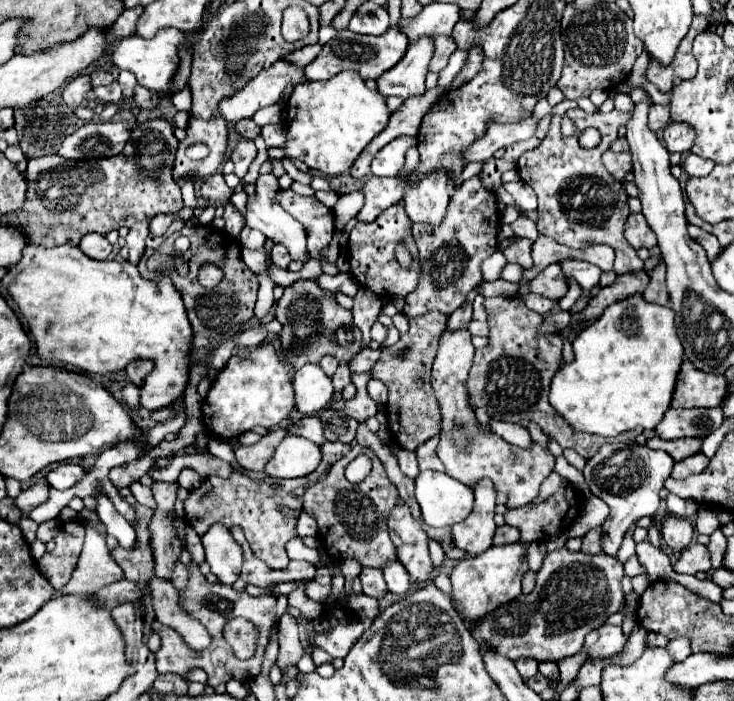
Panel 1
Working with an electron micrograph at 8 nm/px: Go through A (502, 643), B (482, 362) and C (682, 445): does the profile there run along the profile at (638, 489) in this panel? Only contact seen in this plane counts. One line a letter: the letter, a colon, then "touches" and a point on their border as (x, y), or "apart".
A: touches (608, 554)
B: touches (598, 450)
C: touches (661, 450)

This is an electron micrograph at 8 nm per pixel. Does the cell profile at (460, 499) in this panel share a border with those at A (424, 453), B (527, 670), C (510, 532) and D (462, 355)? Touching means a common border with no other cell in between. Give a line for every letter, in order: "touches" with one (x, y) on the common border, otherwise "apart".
A: touches (433, 470)
B: apart
C: apart
D: touches (457, 479)

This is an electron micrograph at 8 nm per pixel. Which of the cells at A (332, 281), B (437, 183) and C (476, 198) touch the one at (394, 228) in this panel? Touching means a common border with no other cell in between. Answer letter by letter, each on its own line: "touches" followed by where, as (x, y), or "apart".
A: touches (355, 279)
B: touches (406, 212)
C: touches (418, 260)

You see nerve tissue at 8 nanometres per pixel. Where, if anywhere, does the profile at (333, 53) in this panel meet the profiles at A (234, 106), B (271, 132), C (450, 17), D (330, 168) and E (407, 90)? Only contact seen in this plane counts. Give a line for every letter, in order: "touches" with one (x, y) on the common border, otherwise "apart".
A: touches (304, 75)
B: apart
C: touches (403, 32)
D: touches (337, 74)
E: touches (396, 64)

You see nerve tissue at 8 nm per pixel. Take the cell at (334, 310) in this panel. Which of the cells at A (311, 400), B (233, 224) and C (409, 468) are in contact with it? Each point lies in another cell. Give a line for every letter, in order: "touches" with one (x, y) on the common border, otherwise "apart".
A: touches (304, 364)
B: apart
C: apart

